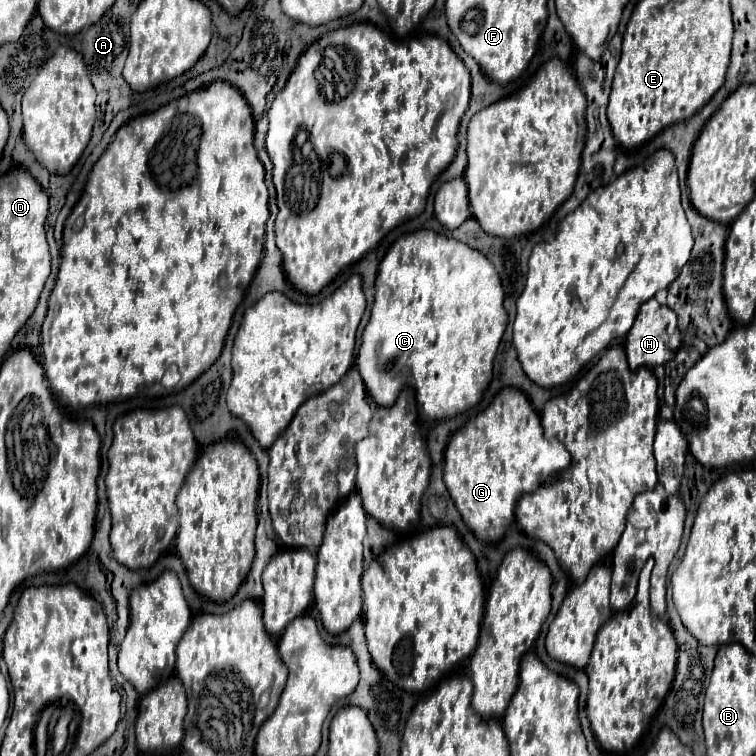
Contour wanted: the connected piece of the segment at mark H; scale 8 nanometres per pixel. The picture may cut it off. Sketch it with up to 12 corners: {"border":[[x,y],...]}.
{"border":[[645,301],[627,333],[631,369],[667,363],[683,345],[677,317]]}

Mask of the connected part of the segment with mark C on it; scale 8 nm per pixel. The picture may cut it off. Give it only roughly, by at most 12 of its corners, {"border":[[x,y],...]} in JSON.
{"border":[[419,229],[379,263],[357,369],[427,421],[475,407],[507,325],[487,257]]}

